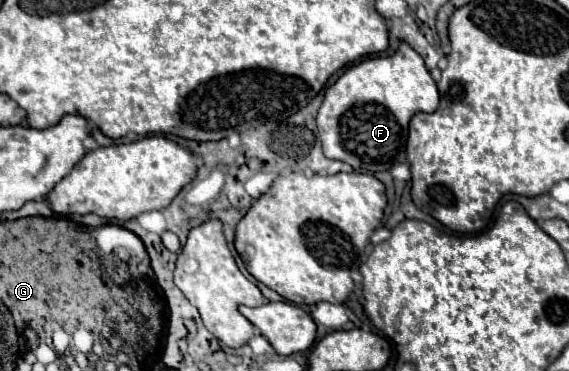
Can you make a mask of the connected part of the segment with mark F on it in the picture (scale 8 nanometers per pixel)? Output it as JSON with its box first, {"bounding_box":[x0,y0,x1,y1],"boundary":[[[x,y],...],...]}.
{"bounding_box":[317,44,439,172],"boundary":[[[401,44],[393,56],[365,58],[359,64],[347,68],[339,80],[325,92],[325,100],[317,112],[317,130],[323,142],[323,154],[333,160],[347,162],[357,172],[383,172],[391,166],[405,162],[405,144],[409,120],[417,112],[435,112],[439,106],[437,84],[423,64],[423,58],[409,46]]]}

